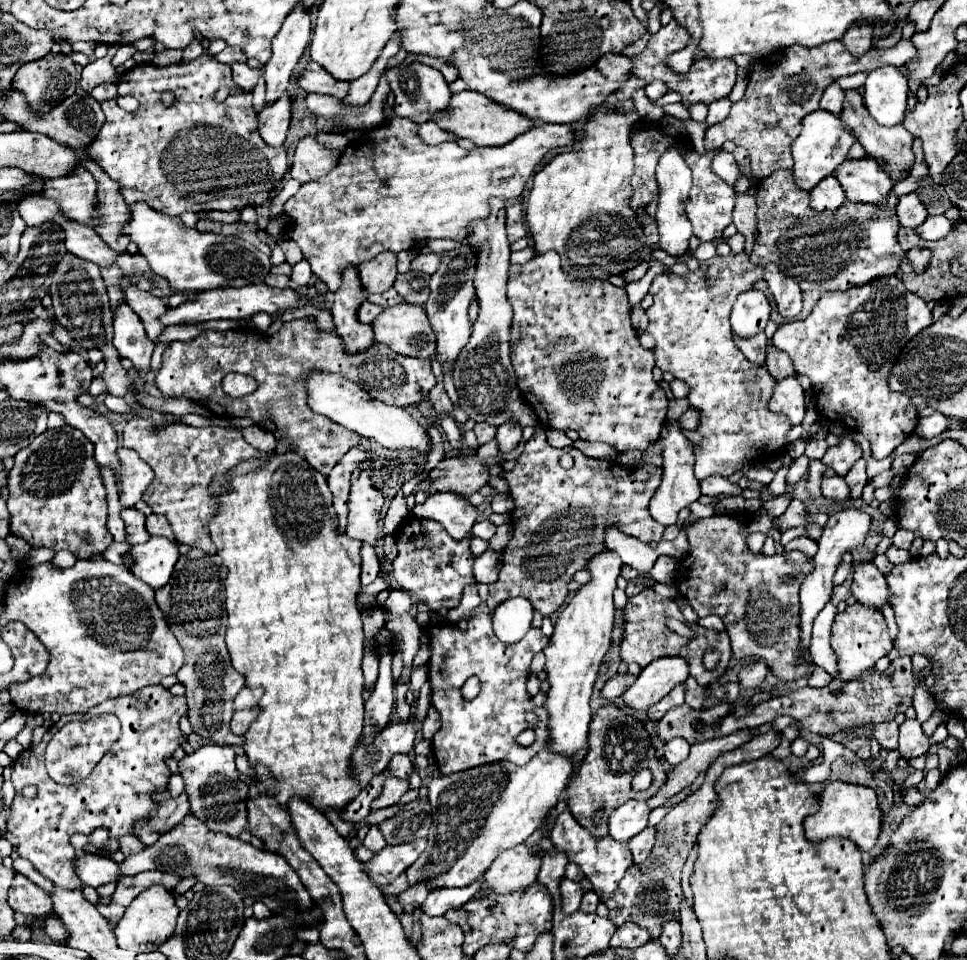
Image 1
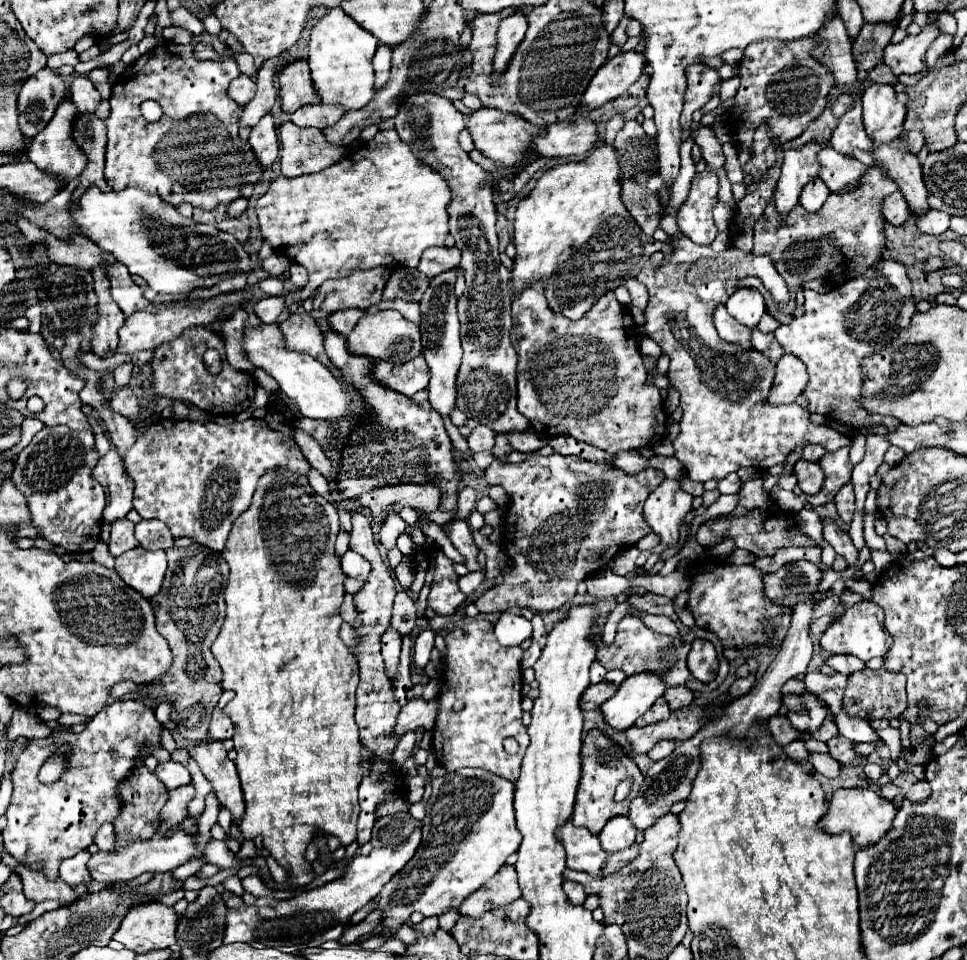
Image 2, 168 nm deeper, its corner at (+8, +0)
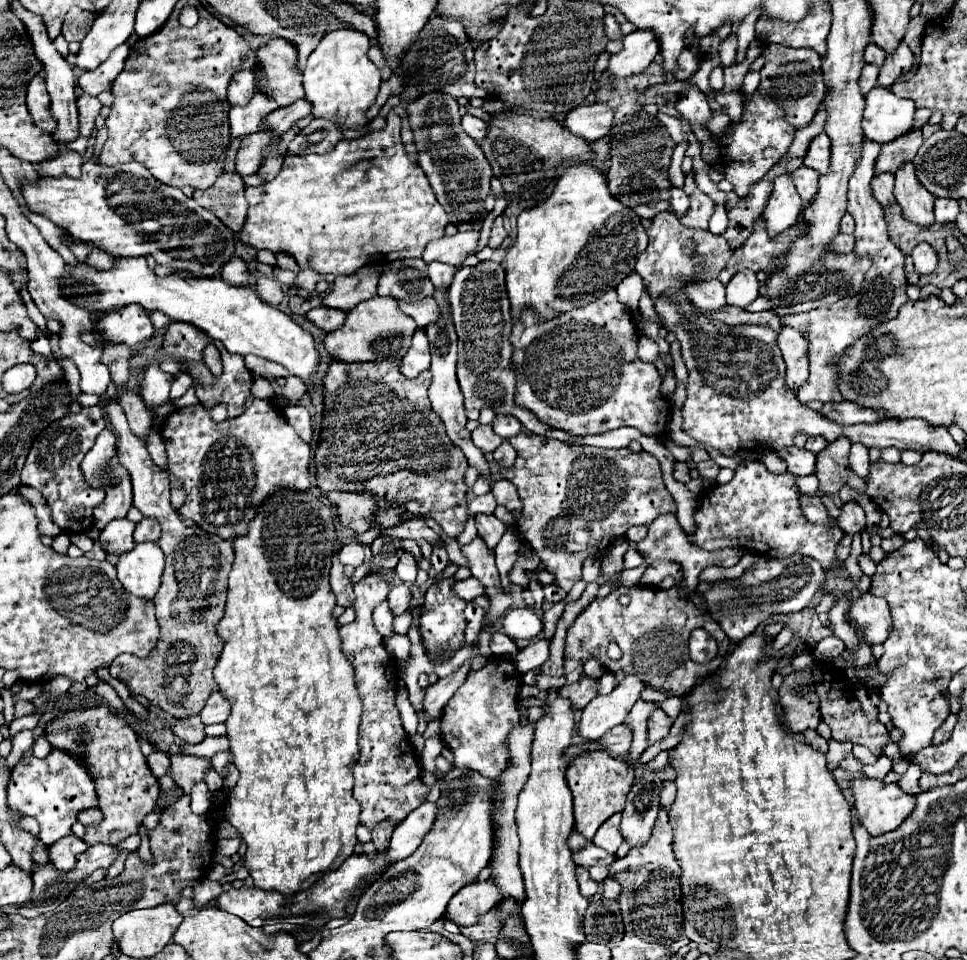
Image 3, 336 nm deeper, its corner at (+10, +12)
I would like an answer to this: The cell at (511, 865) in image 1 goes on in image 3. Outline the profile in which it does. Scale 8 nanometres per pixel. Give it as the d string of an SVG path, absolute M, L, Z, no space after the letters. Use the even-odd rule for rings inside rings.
M495 880L471 882L465 888L461 888L457 896L453 896L445 916L451 918L455 924L471 926L477 924L477 920L485 912L489 912L489 908L493 908L499 900L501 900L501 892Z

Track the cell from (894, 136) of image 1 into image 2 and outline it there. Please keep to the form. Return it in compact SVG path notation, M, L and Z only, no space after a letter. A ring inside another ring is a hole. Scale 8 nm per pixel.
M901 138L889 144L875 144L871 154L875 156L875 162L881 162L887 174L897 182L911 212L915 216L923 216L923 212L929 210L929 202L927 202L929 192L923 184L921 164L917 156L913 156L901 146Z

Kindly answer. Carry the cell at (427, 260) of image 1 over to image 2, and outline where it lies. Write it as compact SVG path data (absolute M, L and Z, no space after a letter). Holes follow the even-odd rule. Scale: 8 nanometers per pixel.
M427 248L427 252L423 252L421 262L419 262L419 272L423 272L425 276L433 278L439 276L451 268L459 268L461 262L461 252L459 248Z

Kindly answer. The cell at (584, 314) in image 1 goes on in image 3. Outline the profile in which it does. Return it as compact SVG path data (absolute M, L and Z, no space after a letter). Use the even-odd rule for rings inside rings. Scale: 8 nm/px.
M615 288L581 310L559 314L553 320L539 320L533 308L523 308L511 330L511 344L515 346L511 364L517 374L515 402L531 410L541 422L577 436L605 434L621 426L633 426L645 436L661 438L667 430L671 408L661 396L661 376L657 368L637 358L637 340L639 332L633 316L627 306L617 300Z

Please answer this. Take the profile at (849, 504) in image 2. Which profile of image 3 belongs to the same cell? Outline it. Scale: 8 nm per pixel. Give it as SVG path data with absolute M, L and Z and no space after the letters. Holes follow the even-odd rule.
M845 502L841 506L841 516L837 518L837 526L845 534L857 534L865 530L865 512L857 502Z

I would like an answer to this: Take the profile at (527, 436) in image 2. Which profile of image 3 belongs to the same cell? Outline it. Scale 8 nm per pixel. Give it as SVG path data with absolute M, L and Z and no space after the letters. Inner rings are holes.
M497 416L495 418L495 422L491 424L493 426L493 430L501 436L501 438L513 438L513 436L517 436L521 430L523 430L523 426L521 426L521 422L515 418L515 416Z

